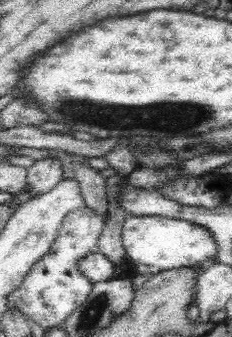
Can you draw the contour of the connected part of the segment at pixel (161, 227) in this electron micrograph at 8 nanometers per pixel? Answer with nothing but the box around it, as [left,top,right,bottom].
[121,215,216,271]

